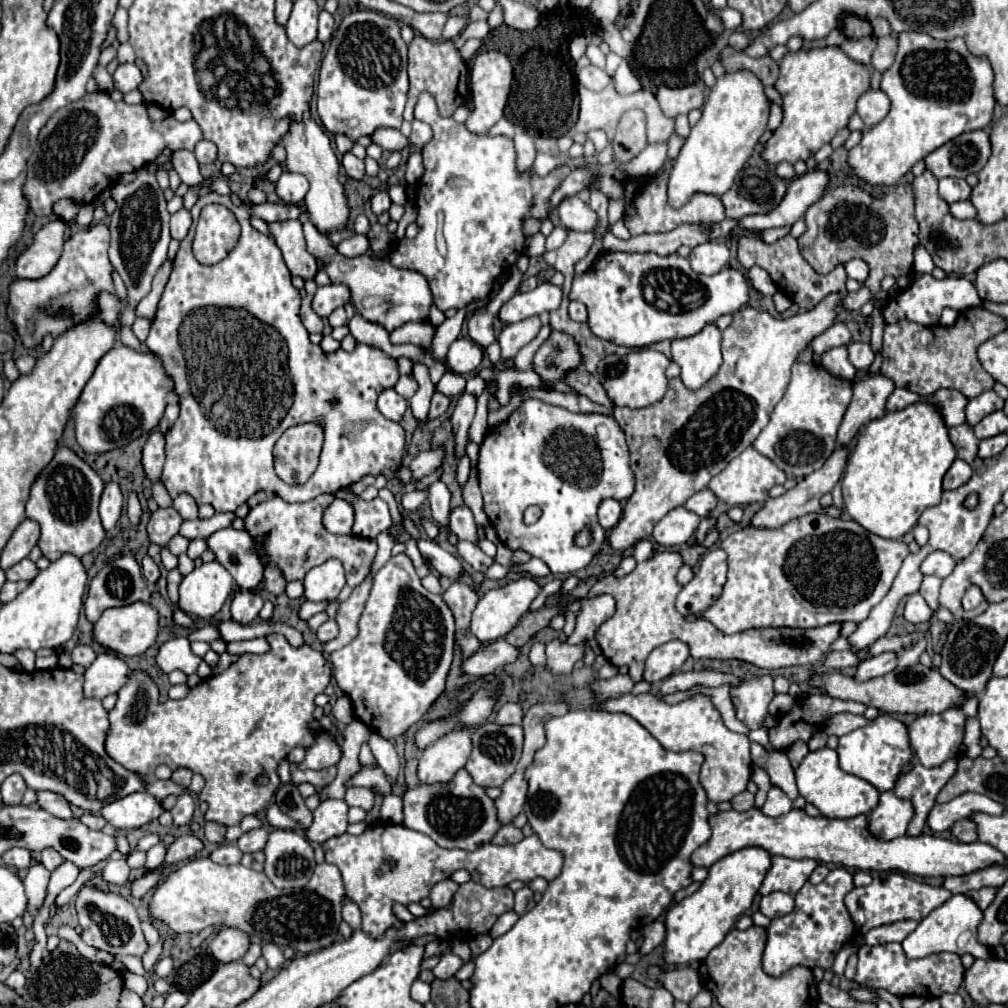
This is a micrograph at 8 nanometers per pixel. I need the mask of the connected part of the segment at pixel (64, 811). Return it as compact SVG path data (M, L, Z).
M38 791L38 805L44 811L48 811L50 815L58 817L58 819L74 819L72 809L70 809L70 803L62 795L58 795L58 793Z

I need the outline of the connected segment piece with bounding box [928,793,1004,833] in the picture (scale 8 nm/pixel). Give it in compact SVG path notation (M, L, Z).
M978 793L958 795L958 799L952 799L948 803L942 803L942 805L934 805L932 807L932 811L928 815L928 827L934 833L944 833L956 821L966 819L966 817L970 817L976 811L990 813L990 815L1000 815L1000 813L1004 813L1004 805L992 801L986 795L978 795Z

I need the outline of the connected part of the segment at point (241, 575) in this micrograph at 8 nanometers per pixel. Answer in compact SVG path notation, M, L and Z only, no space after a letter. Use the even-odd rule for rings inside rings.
M234 527L220 529L208 537L208 547L216 553L216 561L230 571L240 589L256 589L262 581L264 565L258 553L254 555L254 541L248 531L236 531Z

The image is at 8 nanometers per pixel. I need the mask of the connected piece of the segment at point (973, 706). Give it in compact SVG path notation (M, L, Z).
M970 697L962 709L946 709L944 713L932 715L920 715L914 719L912 725L908 725L908 735L910 735L910 745L914 749L916 759L924 765L924 767L938 767L942 765L946 759L954 759L960 753L962 747L962 737L964 737L964 721L966 717L974 717L978 709L978 699Z

